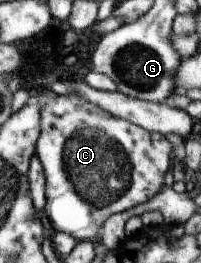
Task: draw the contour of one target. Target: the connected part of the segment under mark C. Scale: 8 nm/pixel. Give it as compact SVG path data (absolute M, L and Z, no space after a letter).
M68 87L65 96L43 88L33 101L40 109L40 136L35 156L43 166L46 179L44 210L53 233L63 232L75 241L97 243L106 218L143 204L161 192L165 173L171 164L172 144L165 135L147 131L127 120L112 116L98 105L84 100L75 87Z

